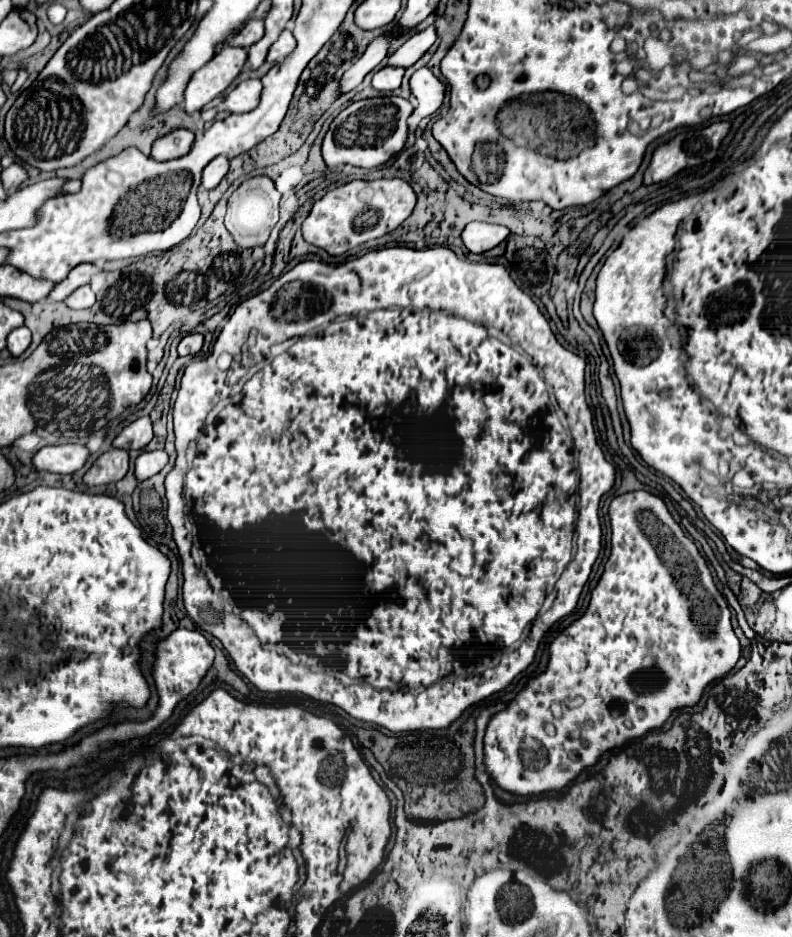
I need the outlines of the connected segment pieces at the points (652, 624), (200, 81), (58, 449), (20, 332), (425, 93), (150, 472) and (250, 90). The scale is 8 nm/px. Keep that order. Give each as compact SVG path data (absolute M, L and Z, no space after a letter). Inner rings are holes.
M638 490L638 492L626 492L622 496L616 496L610 504L610 510L608 510L608 516L610 516L610 526L612 526L612 552L610 552L610 558L604 566L604 574L602 578L598 580L596 588L592 590L592 598L590 598L590 606L586 610L586 614L582 614L576 622L572 622L562 634L558 634L552 644L550 644L550 660L548 660L548 666L546 670L532 678L524 688L522 692L518 692L518 696L502 710L502 712L496 712L488 726L486 726L486 734L484 734L484 770L486 774L490 776L492 782L496 782L502 790L510 792L510 794L516 794L516 796L538 796L538 794L544 794L544 792L560 792L564 790L574 778L580 776L582 770L598 764L598 760L602 758L604 752L612 750L612 748L618 748L618 746L624 746L630 738L640 738L652 730L658 730L670 716L674 710L678 708L690 708L690 706L696 706L706 690L706 686L718 678L722 678L724 674L728 674L738 658L740 658L740 642L736 638L734 630L732 630L732 624L730 624L730 608L728 608L728 602L726 598L718 592L714 580L712 580L712 574L708 570L708 564L706 560L700 556L696 544L684 534L684 530L676 524L676 520L670 516L666 504L650 494L650 492L644 492L644 490ZM554 702L562 702L562 708L564 710L564 716L558 720L552 716L550 712L550 706ZM574 704L576 710L568 710L568 706ZM586 710L592 710L592 716L586 718Z
M226 46L220 54L212 58L212 62L208 62L208 66L196 70L184 94L186 114L202 110L208 102L220 96L230 86L230 82L242 72L244 62L246 62L246 48Z
M64 444L64 446L46 446L36 452L32 458L38 470L48 470L56 474L74 474L90 458L90 450L80 444Z
M20 326L20 328L14 328L10 334L8 334L8 350L14 358L22 356L24 350L30 346L30 330L26 326Z
M424 66L412 74L410 88L418 100L416 110L412 114L414 120L422 120L426 116L432 116L442 106L446 86L428 70L428 66Z
M156 450L156 452L142 452L136 460L136 478L142 482L142 480L148 480L152 478L154 474L158 474L164 466L168 464L168 454L164 450Z
M246 80L240 82L224 100L226 108L232 114L242 114L242 112L250 112L258 106L260 102L260 92L262 92L262 82L260 80Z

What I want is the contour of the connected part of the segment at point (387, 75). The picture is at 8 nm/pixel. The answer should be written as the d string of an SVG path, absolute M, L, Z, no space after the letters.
M384 66L382 70L378 70L372 78L372 86L376 90L382 90L382 92L394 92L400 88L402 84L402 78L404 78L404 68L402 66Z

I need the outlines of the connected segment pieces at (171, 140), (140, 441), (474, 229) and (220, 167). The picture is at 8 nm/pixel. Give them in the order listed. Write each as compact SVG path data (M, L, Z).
M174 130L164 138L158 138L152 146L152 158L158 162L168 162L174 158L182 158L192 150L194 134L190 130Z
M148 416L138 418L136 422L128 424L112 442L114 448L120 450L144 450L152 440L152 424Z
M472 222L464 228L462 242L470 252L484 254L484 252L492 250L494 246L498 246L508 234L510 234L510 230L504 226L486 224L486 222Z
M216 156L206 168L204 168L204 174L202 174L202 186L206 190L212 190L216 188L222 178L228 174L230 170L230 160L226 156Z

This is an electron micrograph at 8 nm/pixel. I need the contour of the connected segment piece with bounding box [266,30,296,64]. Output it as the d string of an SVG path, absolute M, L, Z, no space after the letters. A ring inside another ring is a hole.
M284 30L284 32L280 34L280 38L274 42L274 46L268 50L266 62L270 62L270 64L282 62L282 60L294 50L294 46L296 46L296 40L294 40L292 32L290 32L290 30Z

